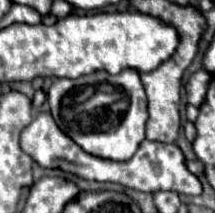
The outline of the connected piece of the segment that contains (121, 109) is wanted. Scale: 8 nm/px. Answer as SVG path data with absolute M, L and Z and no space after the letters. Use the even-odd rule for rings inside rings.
M125 69L119 75L109 73L91 73L81 79L55 79L53 85L47 91L47 101L51 107L51 115L57 119L61 131L69 135L83 151L113 159L113 161L127 161L137 151L139 143L145 139L145 123L147 123L147 97L139 79L139 73L133 69ZM101 83L107 83L113 87L113 91L123 91L123 101L111 103L111 115L79 115L77 107L77 95L83 87L97 87ZM69 99L69 101L65 101Z

